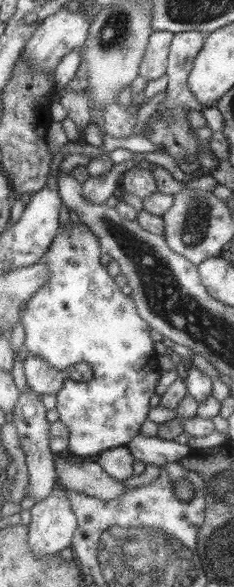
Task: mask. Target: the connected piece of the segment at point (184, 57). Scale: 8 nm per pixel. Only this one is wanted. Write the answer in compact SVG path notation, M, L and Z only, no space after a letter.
M196 30L173 34L167 54L165 98L157 106L164 105L171 110L174 105L182 105L191 111L201 110L200 104L188 90L187 76L194 57L202 48L206 34Z

